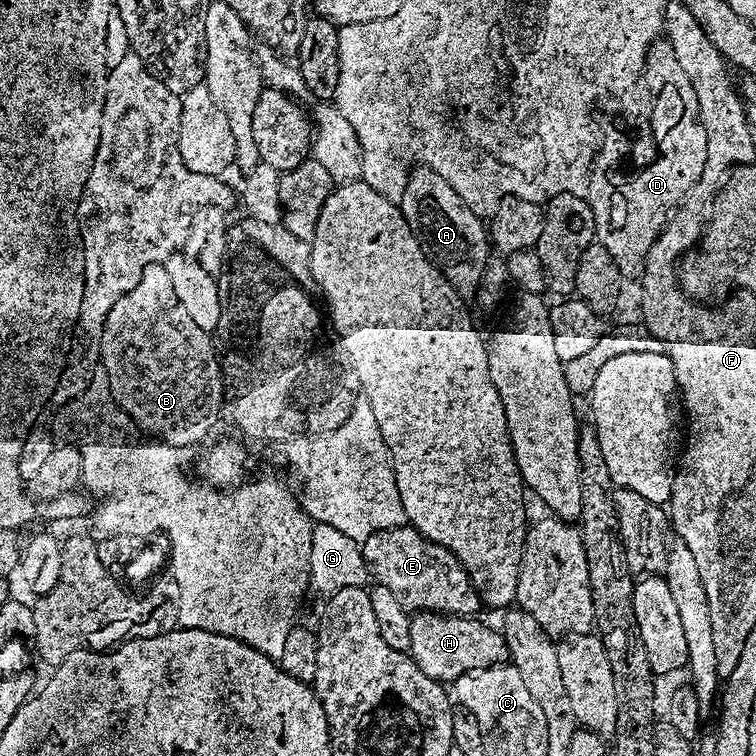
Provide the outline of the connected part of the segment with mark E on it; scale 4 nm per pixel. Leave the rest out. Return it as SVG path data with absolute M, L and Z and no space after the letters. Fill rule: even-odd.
M411 526L391 528L381 532L371 532L360 544L360 553L368 567L369 577L375 583L386 586L398 598L398 602L410 614L417 612L445 612L448 616L475 617L482 601L476 592L472 580L464 572L464 567L458 562L450 550L440 548L432 540L427 540L421 532Z

